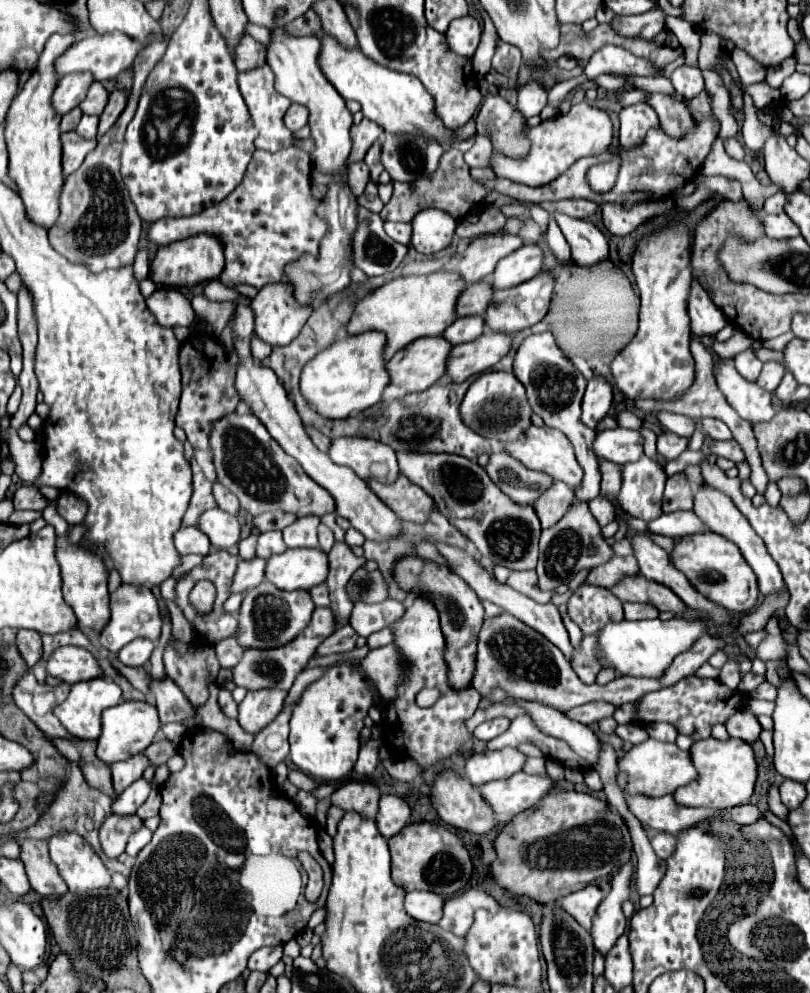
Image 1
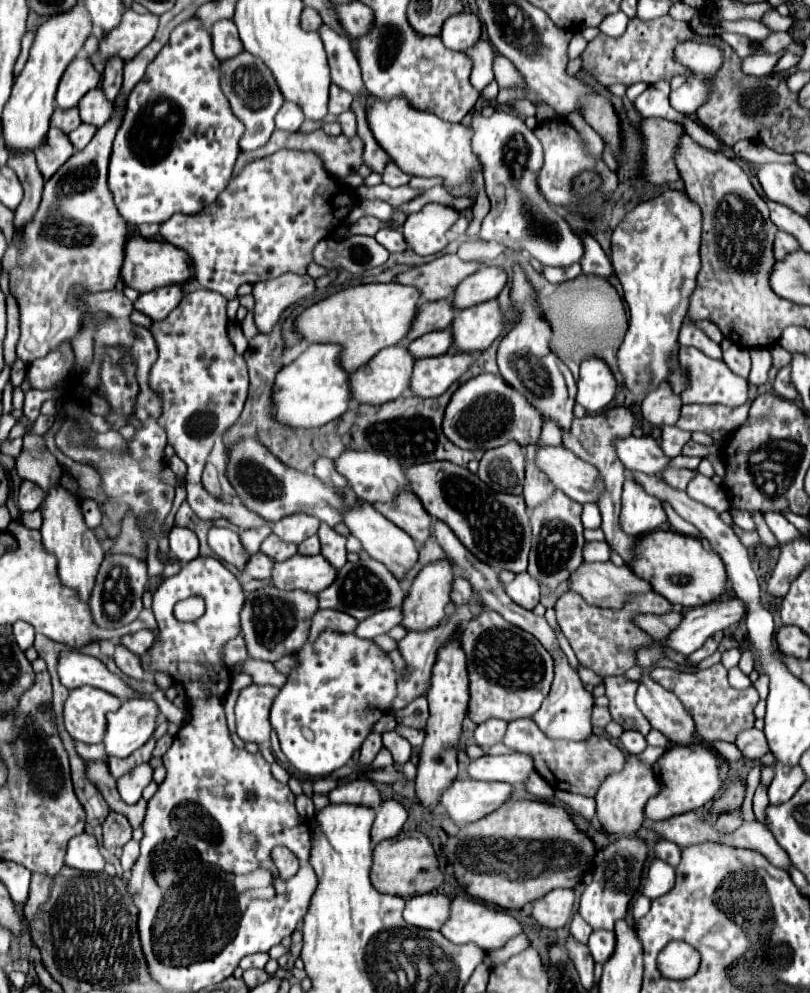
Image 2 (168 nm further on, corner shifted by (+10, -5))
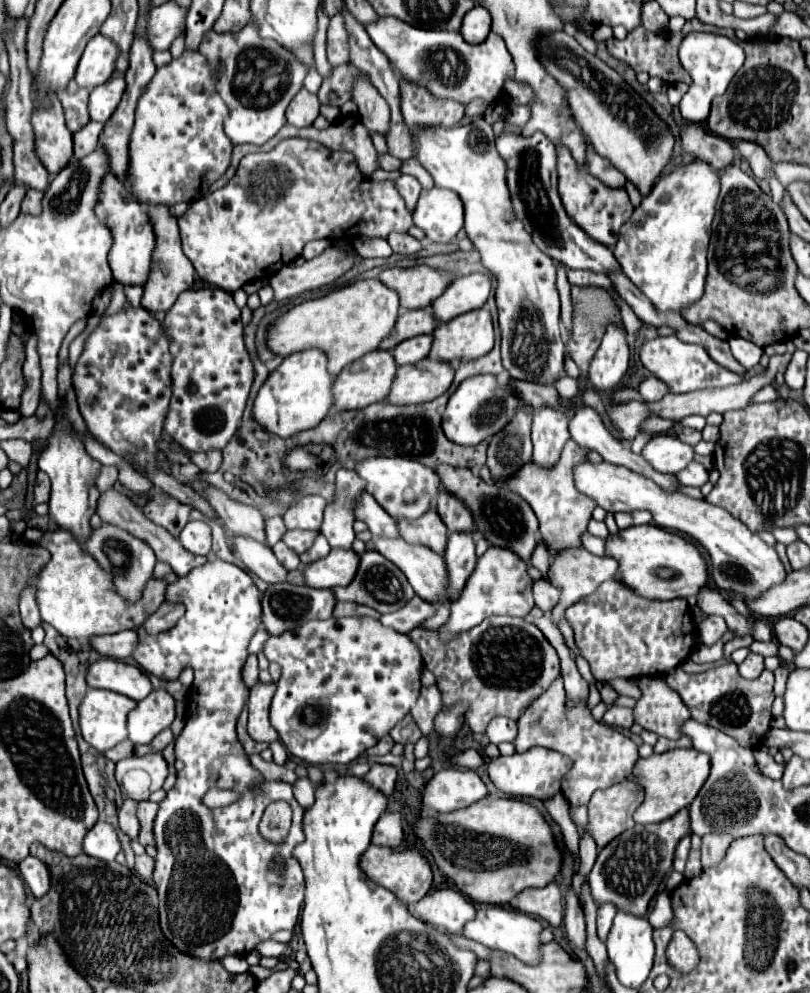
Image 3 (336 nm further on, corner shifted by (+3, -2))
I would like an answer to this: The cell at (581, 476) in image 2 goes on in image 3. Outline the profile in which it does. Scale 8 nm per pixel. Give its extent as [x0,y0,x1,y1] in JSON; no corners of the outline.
[575,462,787,600]

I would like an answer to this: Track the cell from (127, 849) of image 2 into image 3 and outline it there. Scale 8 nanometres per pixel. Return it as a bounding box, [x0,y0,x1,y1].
[135,854,155,882]

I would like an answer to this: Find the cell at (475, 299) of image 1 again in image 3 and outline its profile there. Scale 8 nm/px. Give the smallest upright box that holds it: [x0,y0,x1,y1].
[379,308,435,350]

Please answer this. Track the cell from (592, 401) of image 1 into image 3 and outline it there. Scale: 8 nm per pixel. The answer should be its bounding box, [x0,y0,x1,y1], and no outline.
[589,324,629,390]

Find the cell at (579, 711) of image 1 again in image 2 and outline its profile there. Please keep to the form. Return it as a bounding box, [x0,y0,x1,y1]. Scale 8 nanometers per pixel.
[592,707,610,727]

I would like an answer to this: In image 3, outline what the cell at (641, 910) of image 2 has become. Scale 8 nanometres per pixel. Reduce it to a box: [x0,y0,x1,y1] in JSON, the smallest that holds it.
[647,890,673,928]

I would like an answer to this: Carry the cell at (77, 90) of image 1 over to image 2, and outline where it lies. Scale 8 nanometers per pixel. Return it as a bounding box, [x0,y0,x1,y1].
[56,57,100,109]

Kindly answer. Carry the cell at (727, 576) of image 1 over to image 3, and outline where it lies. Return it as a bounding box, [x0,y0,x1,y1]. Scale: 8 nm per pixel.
[605,524,709,600]

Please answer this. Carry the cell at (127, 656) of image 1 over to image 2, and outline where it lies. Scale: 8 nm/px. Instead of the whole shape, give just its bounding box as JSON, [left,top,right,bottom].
[120,631,154,657]

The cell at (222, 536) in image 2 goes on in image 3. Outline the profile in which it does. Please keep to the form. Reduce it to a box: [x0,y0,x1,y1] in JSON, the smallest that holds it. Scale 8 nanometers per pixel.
[233,536,289,584]

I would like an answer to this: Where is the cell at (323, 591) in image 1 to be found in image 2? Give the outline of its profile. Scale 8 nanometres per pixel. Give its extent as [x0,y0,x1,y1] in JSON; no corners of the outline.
[318,559,404,621]

